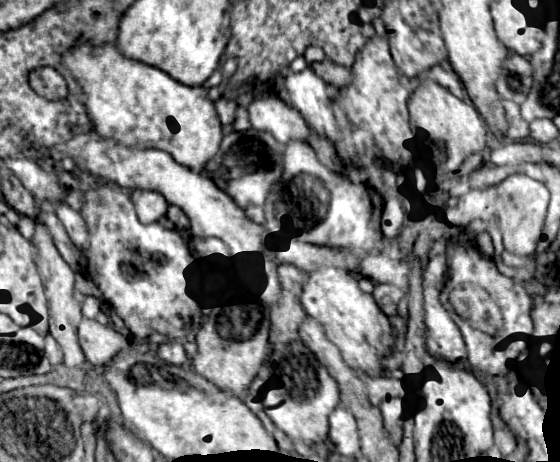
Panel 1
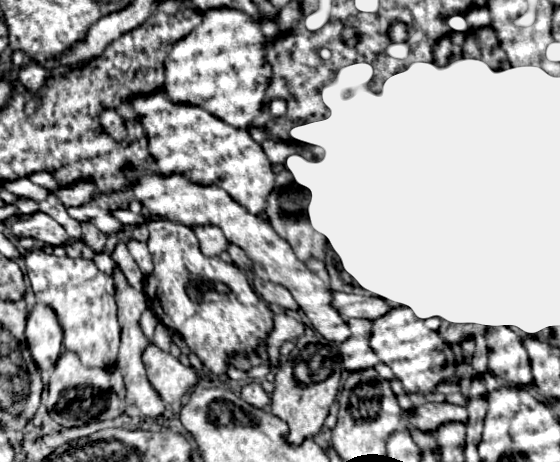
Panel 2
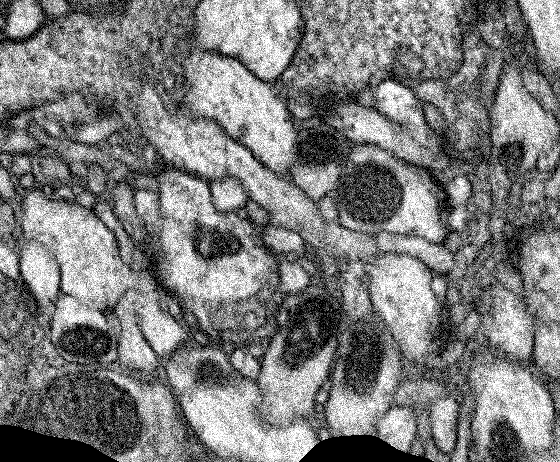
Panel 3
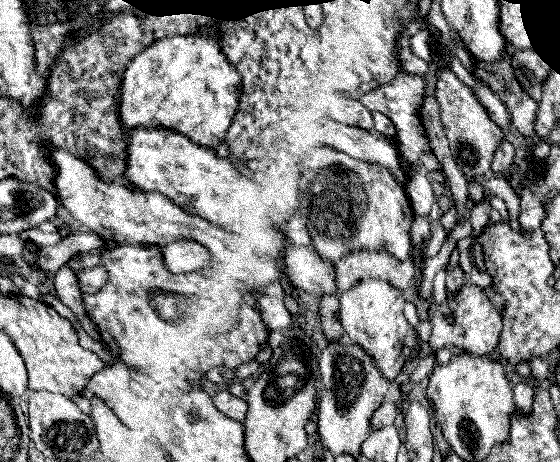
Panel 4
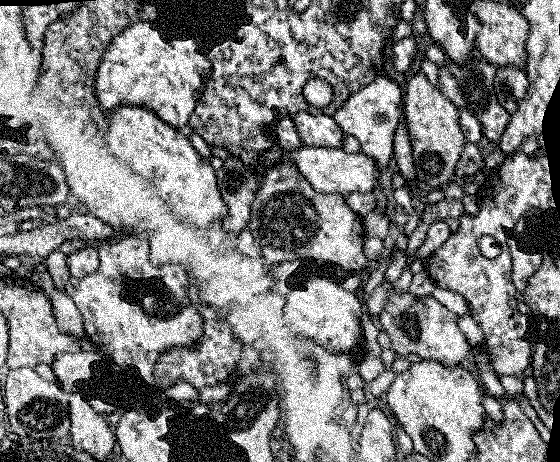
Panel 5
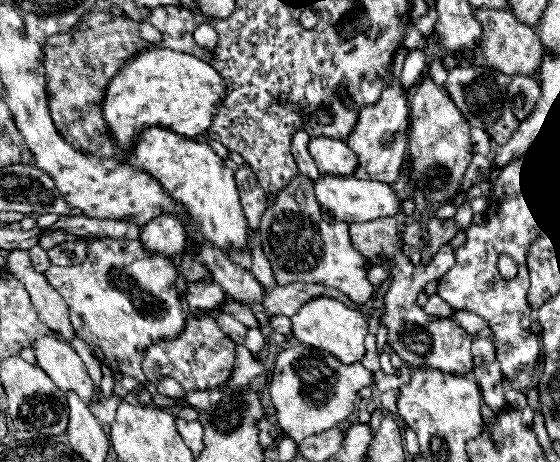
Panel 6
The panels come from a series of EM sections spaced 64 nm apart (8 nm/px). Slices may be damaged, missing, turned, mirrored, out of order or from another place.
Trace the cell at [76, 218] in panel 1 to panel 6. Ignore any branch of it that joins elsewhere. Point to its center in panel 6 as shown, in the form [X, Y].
[70, 253]

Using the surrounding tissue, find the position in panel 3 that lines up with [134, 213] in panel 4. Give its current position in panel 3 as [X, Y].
[193, 137]

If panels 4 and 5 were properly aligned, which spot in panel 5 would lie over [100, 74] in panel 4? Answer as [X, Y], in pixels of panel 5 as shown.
[83, 52]

